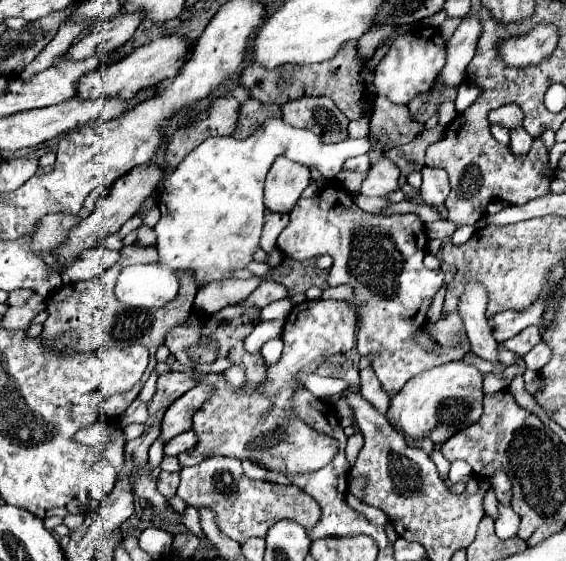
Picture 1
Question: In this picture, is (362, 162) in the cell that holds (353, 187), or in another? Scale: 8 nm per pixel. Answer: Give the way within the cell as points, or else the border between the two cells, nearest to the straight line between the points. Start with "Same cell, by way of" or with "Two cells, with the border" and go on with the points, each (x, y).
Two cells, with the border (343, 170), (350, 170), (353, 172), (360, 173), (365, 173), (366, 171), (369, 171)

